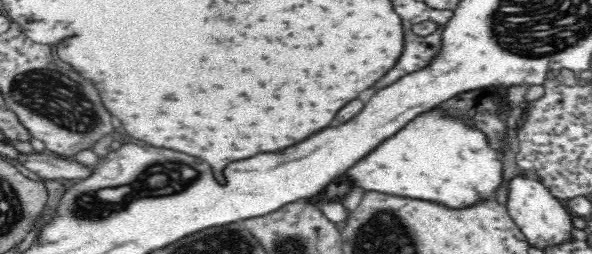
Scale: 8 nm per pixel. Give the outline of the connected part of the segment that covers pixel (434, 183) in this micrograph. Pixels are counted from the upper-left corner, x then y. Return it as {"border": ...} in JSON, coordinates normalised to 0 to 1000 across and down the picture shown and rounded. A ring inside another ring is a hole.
{"border":[[[730,425],[691,476],[672,524],[650,543],[581,685],[596,728],[617,752],[730,791],[777,823],[799,811],[811,787],[836,783],[834,756],[848,720],[848,638],[807,496],[794,496],[784,465],[767,465],[743,425]]]}

